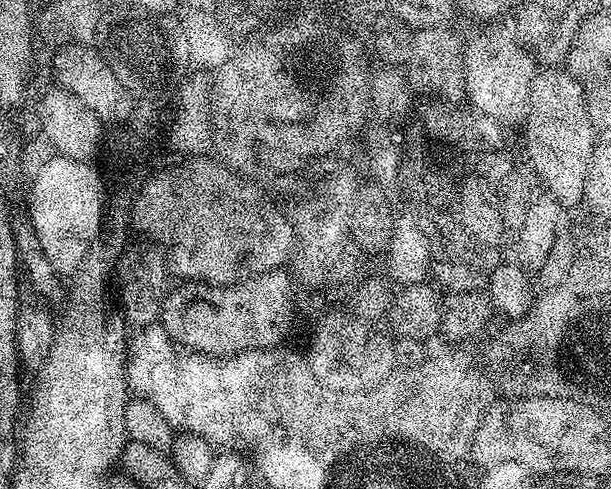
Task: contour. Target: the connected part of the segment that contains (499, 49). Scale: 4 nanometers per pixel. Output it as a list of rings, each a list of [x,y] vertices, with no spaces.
[[[512,36],[509,37],[477,37],[473,42],[464,46],[465,51],[465,95],[468,104],[490,117],[502,127],[508,125],[524,126],[527,119],[527,107],[531,103],[531,83],[539,71],[539,66],[533,59],[533,54],[518,43]]]

